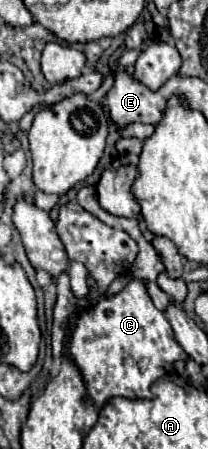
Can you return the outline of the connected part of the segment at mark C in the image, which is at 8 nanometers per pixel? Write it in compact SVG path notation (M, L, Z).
M131 279L127 287L111 297L105 297L91 309L79 313L75 327L71 335L67 337L65 343L65 355L75 363L79 369L83 383L85 383L85 397L93 401L97 409L101 409L109 399L113 397L125 397L125 399L151 399L151 383L163 375L167 375L173 369L173 363L179 359L185 359L187 353L183 347L175 341L173 329L165 315L153 305L149 293L147 293L147 283L141 279Z

